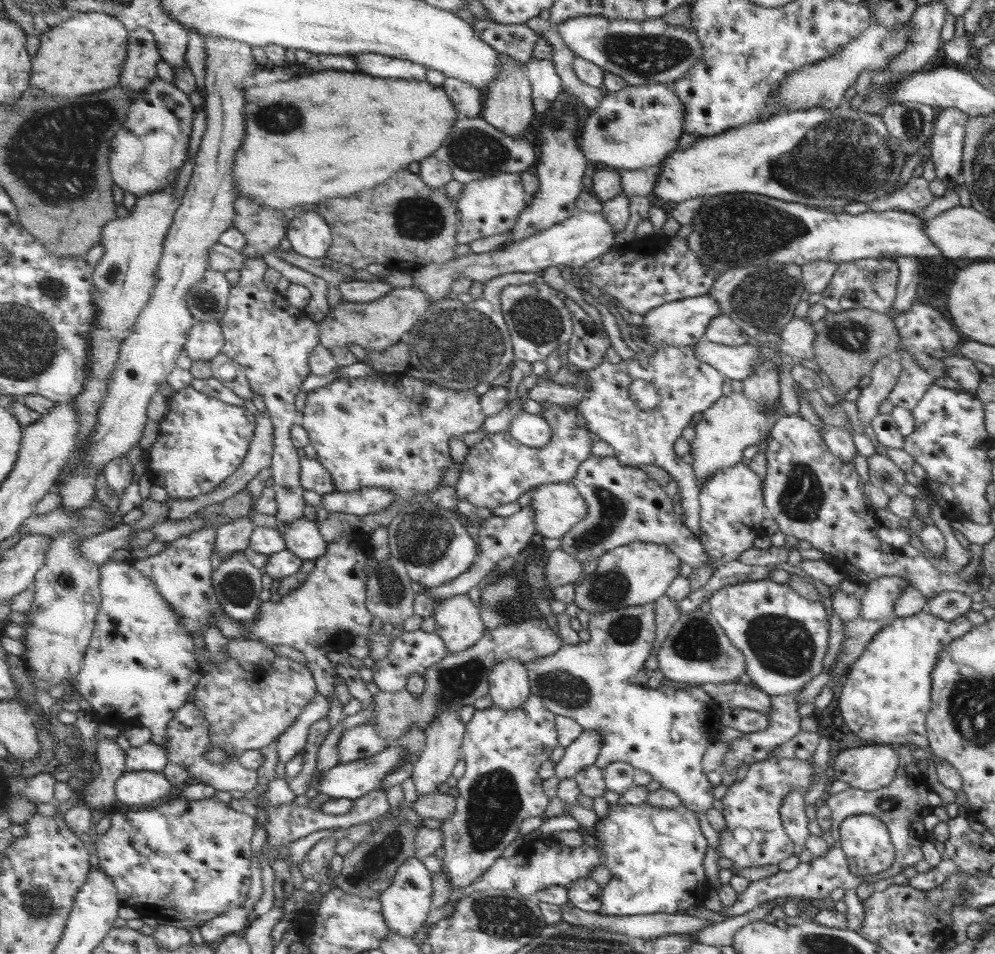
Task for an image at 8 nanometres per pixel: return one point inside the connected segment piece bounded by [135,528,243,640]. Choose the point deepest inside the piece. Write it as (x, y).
(182, 570)

